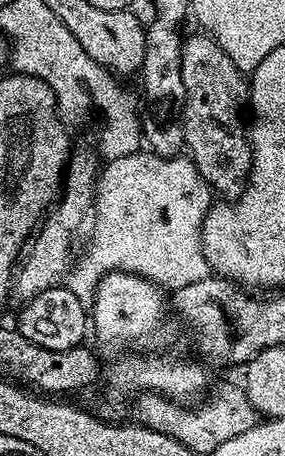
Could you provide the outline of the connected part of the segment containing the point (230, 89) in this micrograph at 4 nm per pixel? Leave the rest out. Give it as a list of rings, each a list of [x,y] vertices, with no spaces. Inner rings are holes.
[[[198,34],[202,36],[187,35],[182,42],[182,77],[184,78],[184,94],[182,105],[182,129],[186,135],[186,148],[188,155],[193,160],[196,170],[200,170],[200,174],[204,177],[213,188],[215,193],[231,192],[230,194],[237,194],[242,191],[244,181],[249,177],[250,164],[254,160],[254,151],[250,149],[250,133],[248,131],[247,121],[244,119],[244,109],[248,104],[248,80],[243,72],[232,62],[232,58],[228,58],[228,54],[224,54],[224,50],[214,41],[214,37],[209,34]]]

